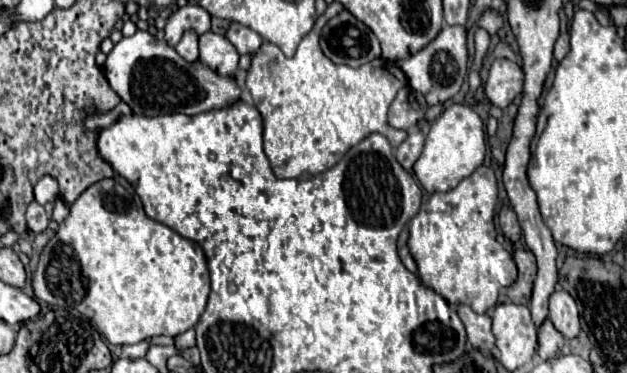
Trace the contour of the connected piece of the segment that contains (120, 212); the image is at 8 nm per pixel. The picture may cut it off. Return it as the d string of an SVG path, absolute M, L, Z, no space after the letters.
M113 176L95 182L71 204L69 216L59 224L55 236L41 252L33 290L35 298L51 306L71 306L95 320L99 332L111 344L137 344L151 336L177 336L199 322L209 296L209 270L199 244L151 220L143 212L133 186L125 178Z

